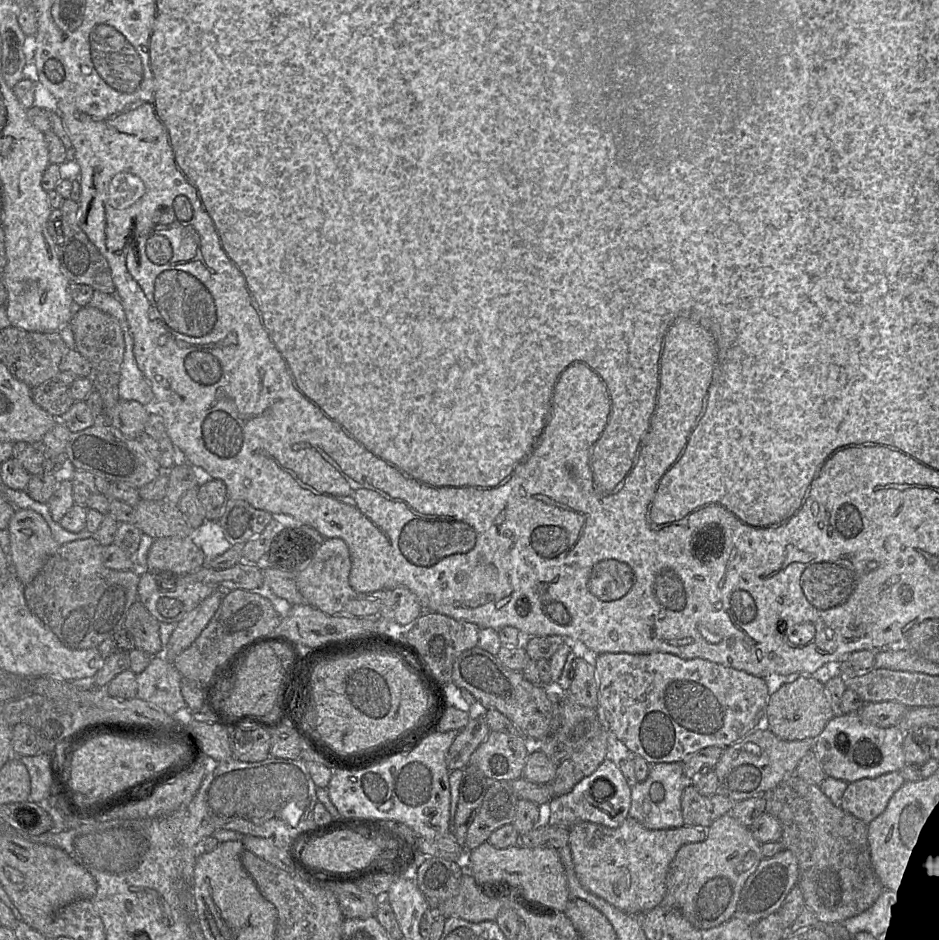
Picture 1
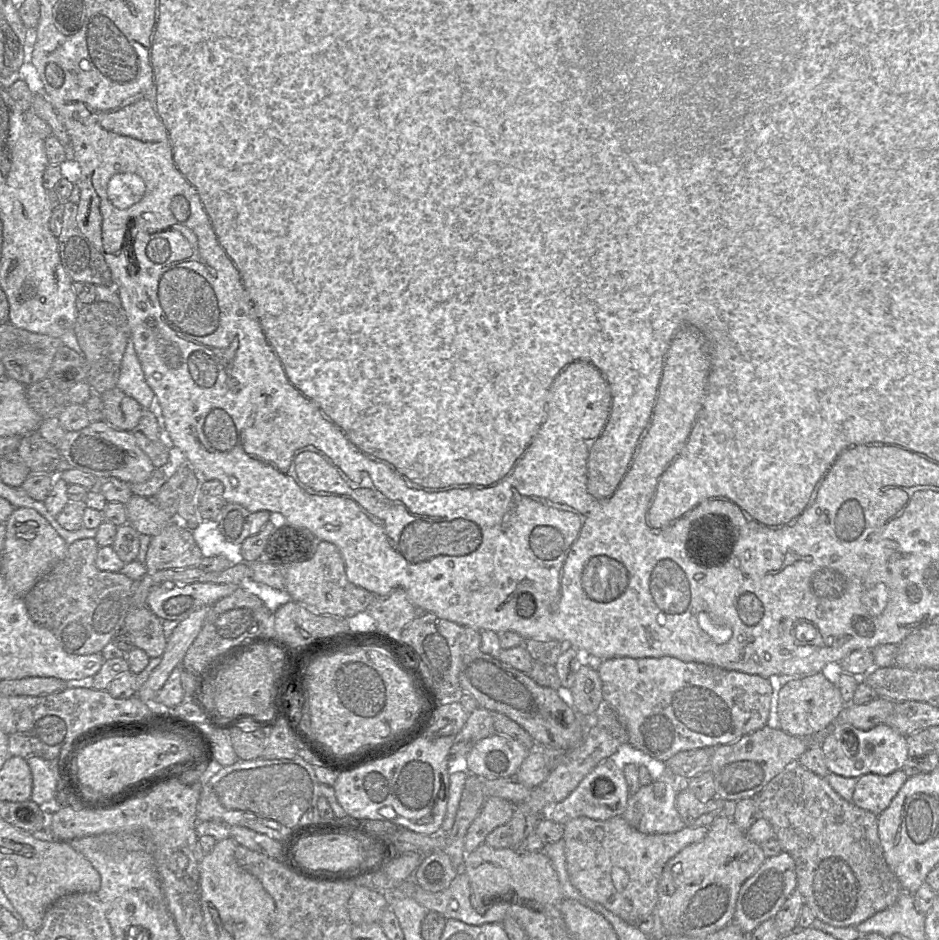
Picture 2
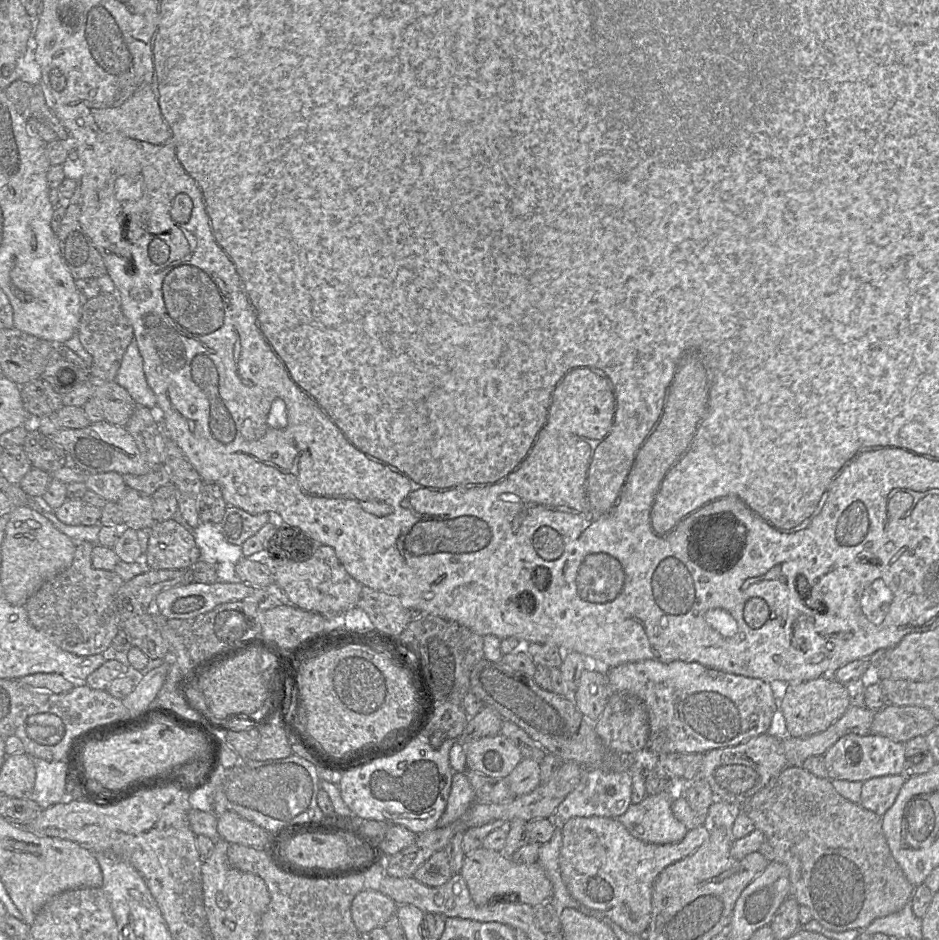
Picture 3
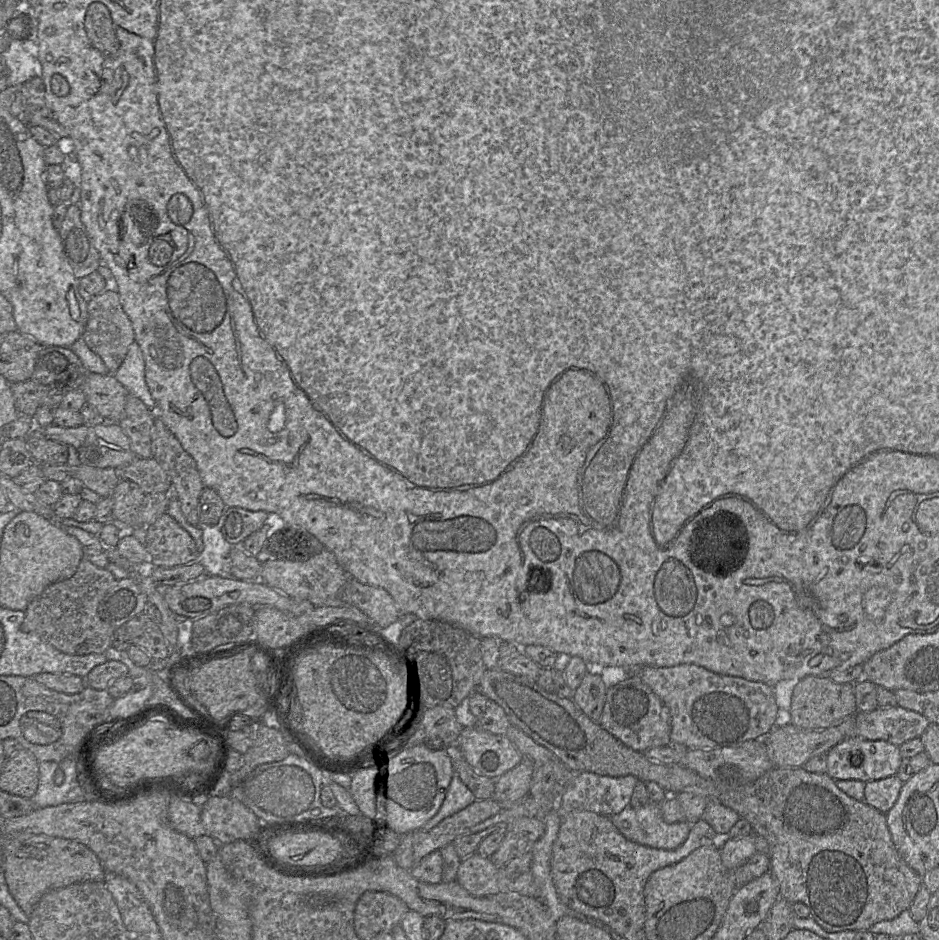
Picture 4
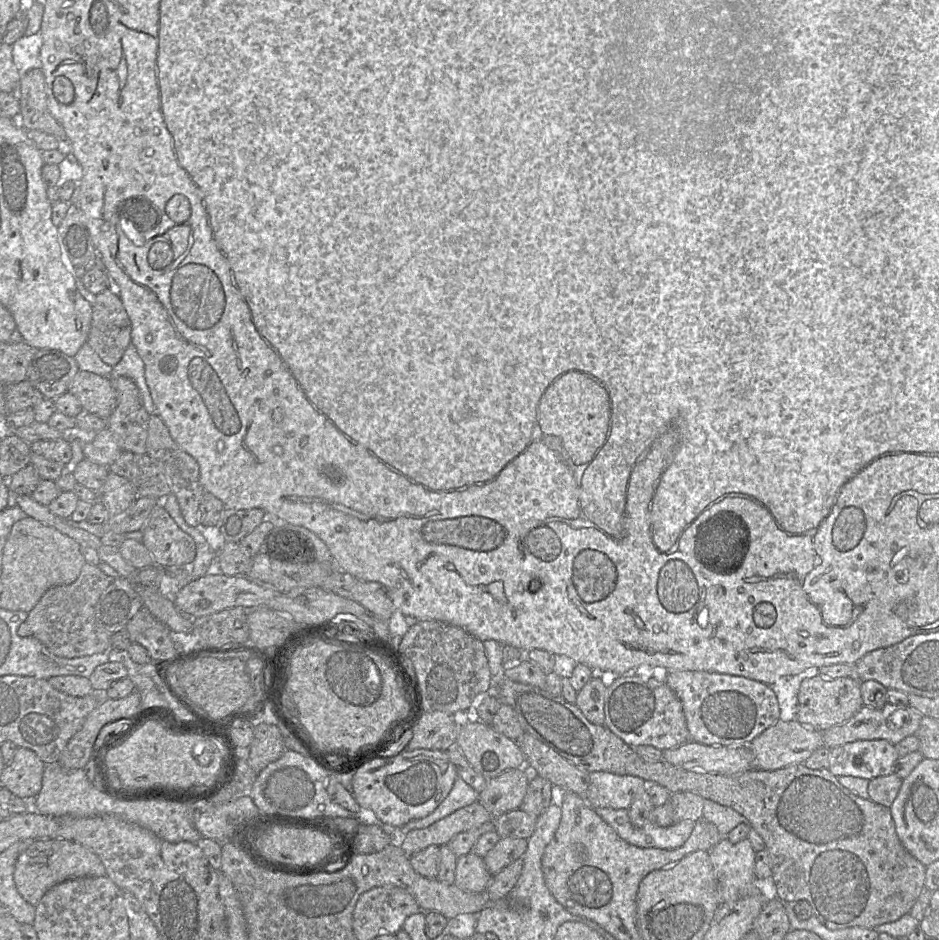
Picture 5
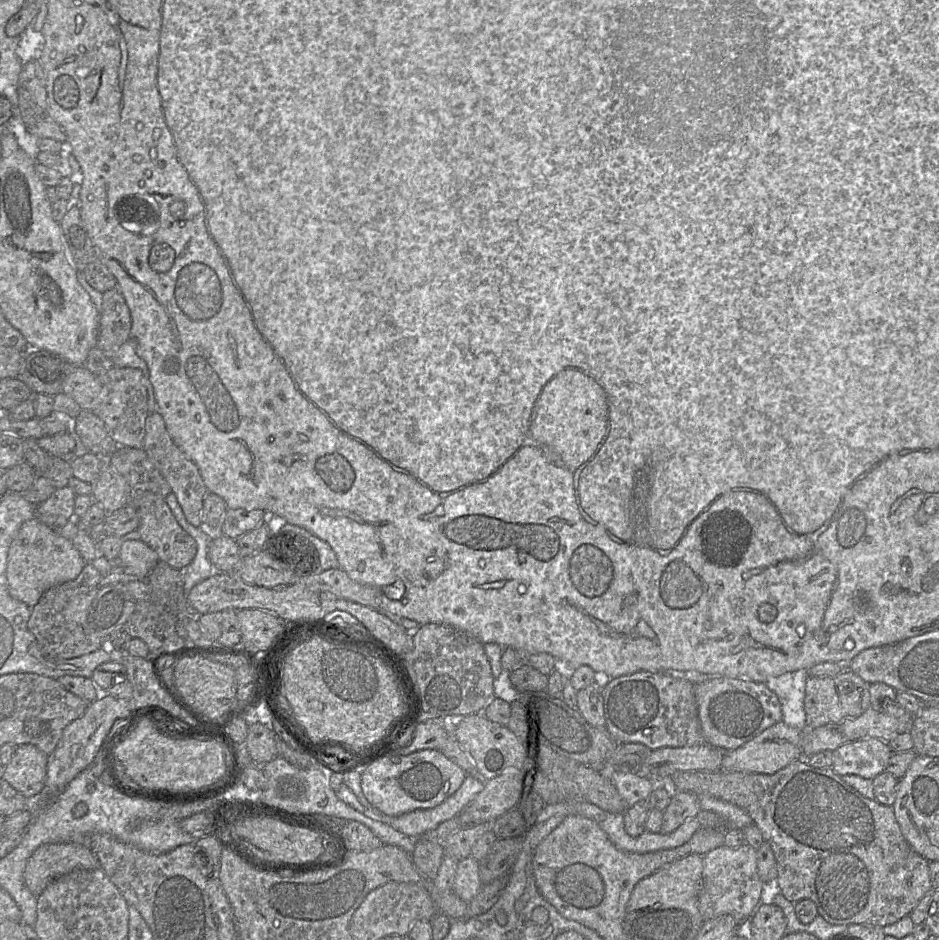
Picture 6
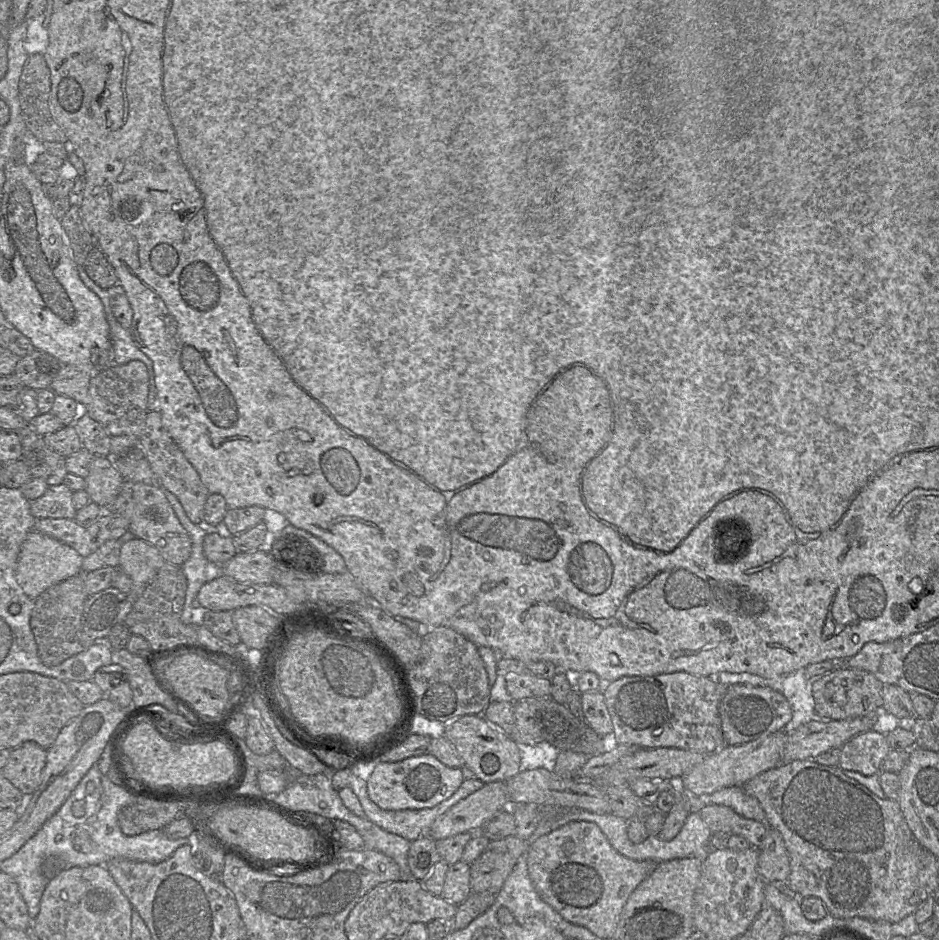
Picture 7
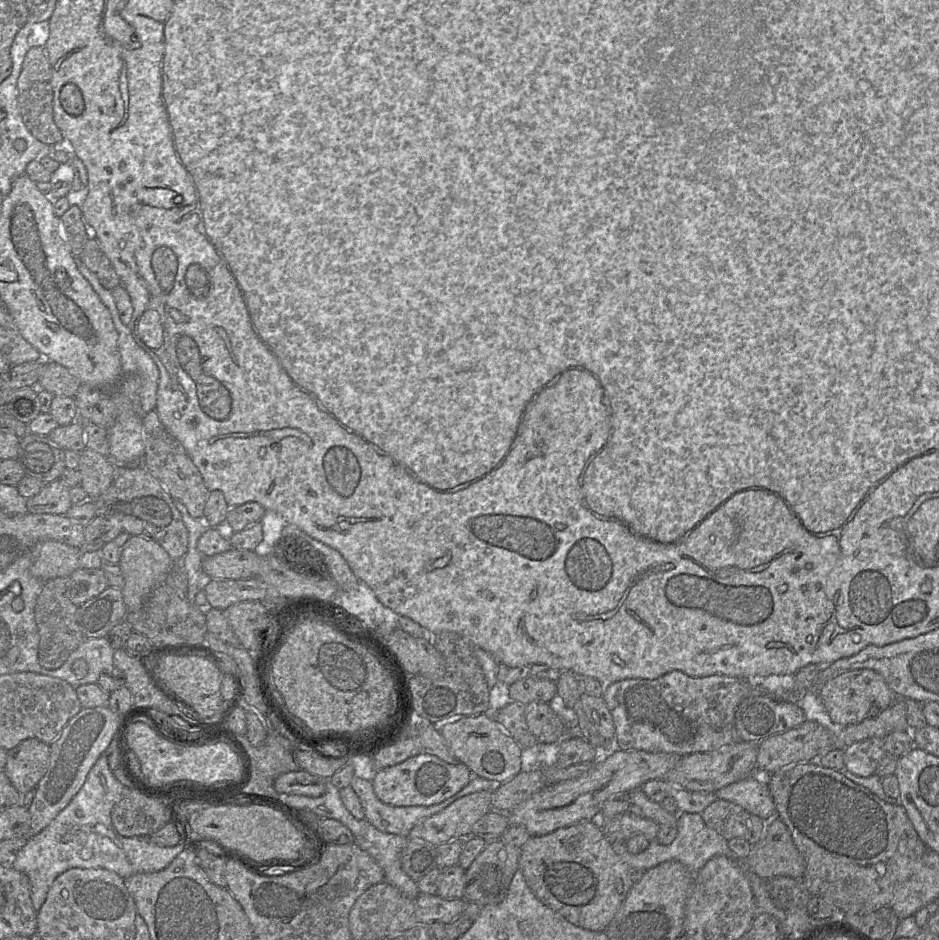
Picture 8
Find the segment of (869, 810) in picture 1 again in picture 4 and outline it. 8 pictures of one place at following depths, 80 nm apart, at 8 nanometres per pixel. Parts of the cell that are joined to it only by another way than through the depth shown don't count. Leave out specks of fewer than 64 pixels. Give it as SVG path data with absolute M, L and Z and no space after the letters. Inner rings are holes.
M898 775L866 782L864 801L886 814L897 801L903 783Z

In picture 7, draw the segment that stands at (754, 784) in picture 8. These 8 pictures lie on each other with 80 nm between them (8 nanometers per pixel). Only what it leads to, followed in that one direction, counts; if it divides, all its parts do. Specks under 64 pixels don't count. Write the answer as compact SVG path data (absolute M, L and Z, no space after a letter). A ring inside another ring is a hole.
M730 786L705 796L707 804L730 807L744 818L765 822L765 812L759 801L742 786Z

